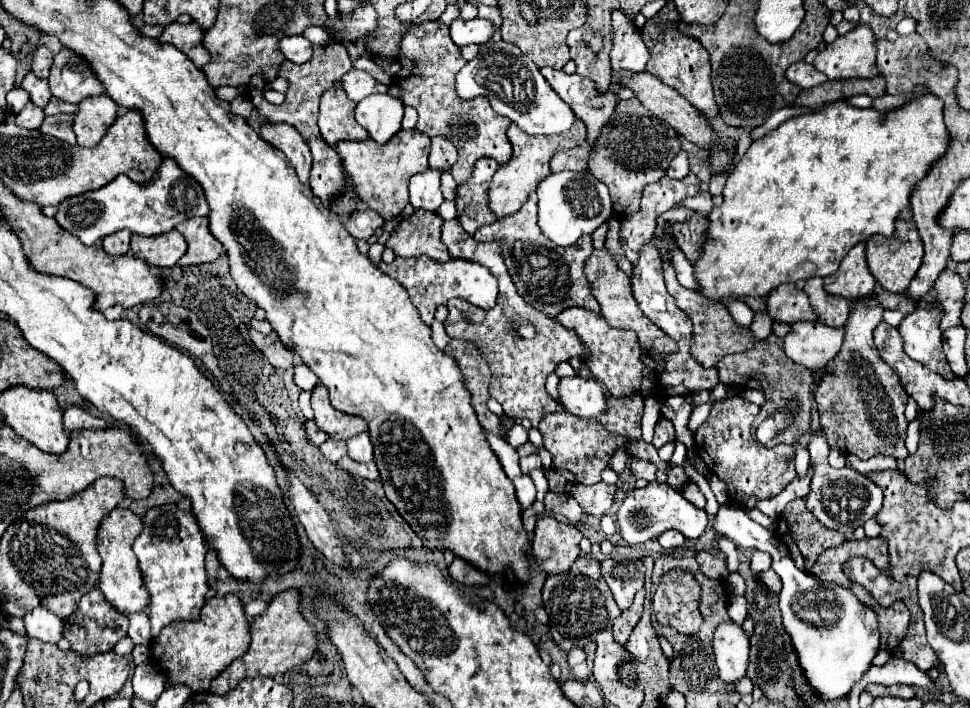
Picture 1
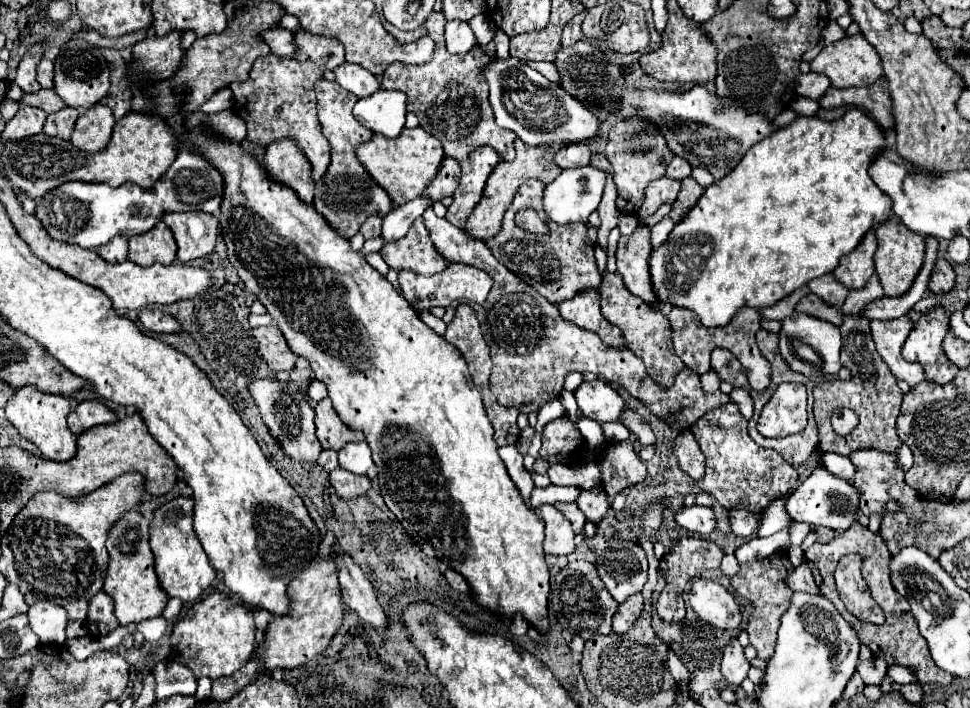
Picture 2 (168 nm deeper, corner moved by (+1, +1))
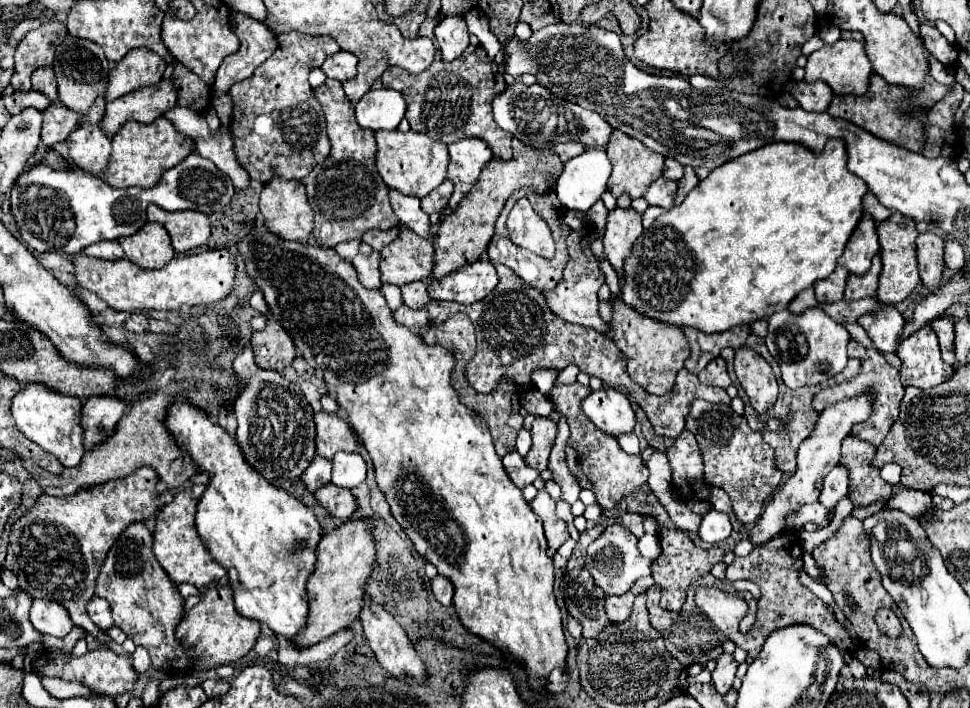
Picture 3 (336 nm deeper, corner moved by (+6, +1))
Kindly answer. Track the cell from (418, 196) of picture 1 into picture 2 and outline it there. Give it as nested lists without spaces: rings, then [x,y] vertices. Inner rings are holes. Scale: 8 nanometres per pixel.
[[[416,198],[412,202],[406,202],[398,208],[394,208],[382,222],[382,238],[384,244],[392,242],[392,240],[400,240],[408,234],[408,228],[412,226],[412,222],[424,214],[424,210],[428,206],[432,206],[434,202],[430,198]]]

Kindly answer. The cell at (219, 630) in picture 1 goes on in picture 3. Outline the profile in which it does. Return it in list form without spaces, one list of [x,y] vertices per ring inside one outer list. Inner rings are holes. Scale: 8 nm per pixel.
[[[213,586],[201,596],[199,604],[191,608],[181,624],[177,626],[177,638],[191,654],[193,670],[215,670],[223,664],[233,664],[241,660],[255,644],[259,636],[259,622],[241,616],[233,606],[233,592],[229,586]]]

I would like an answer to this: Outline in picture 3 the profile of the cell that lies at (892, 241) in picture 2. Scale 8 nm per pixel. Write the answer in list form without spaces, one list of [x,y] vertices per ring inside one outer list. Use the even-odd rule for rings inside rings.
[[[895,212],[877,226],[877,236],[879,236],[879,244],[881,244],[881,262],[883,262],[883,270],[881,270],[881,276],[879,276],[877,298],[883,304],[895,306],[901,300],[905,300],[919,284],[917,256],[915,256],[917,226],[915,226],[915,222],[911,218],[905,218],[905,216]]]

